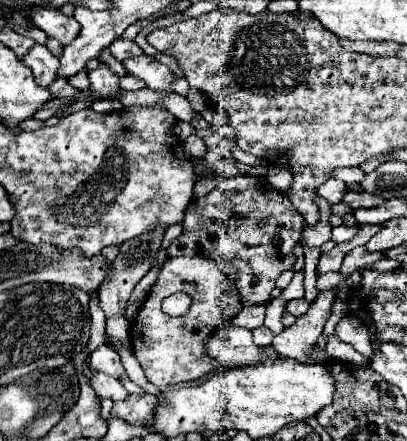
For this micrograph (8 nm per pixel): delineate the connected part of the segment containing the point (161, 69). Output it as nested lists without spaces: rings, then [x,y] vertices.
[[[137,56],[137,58],[127,58],[123,60],[127,72],[135,78],[141,78],[147,82],[147,88],[151,90],[165,90],[171,92],[171,82],[173,82],[173,72],[157,62],[153,56]]]

